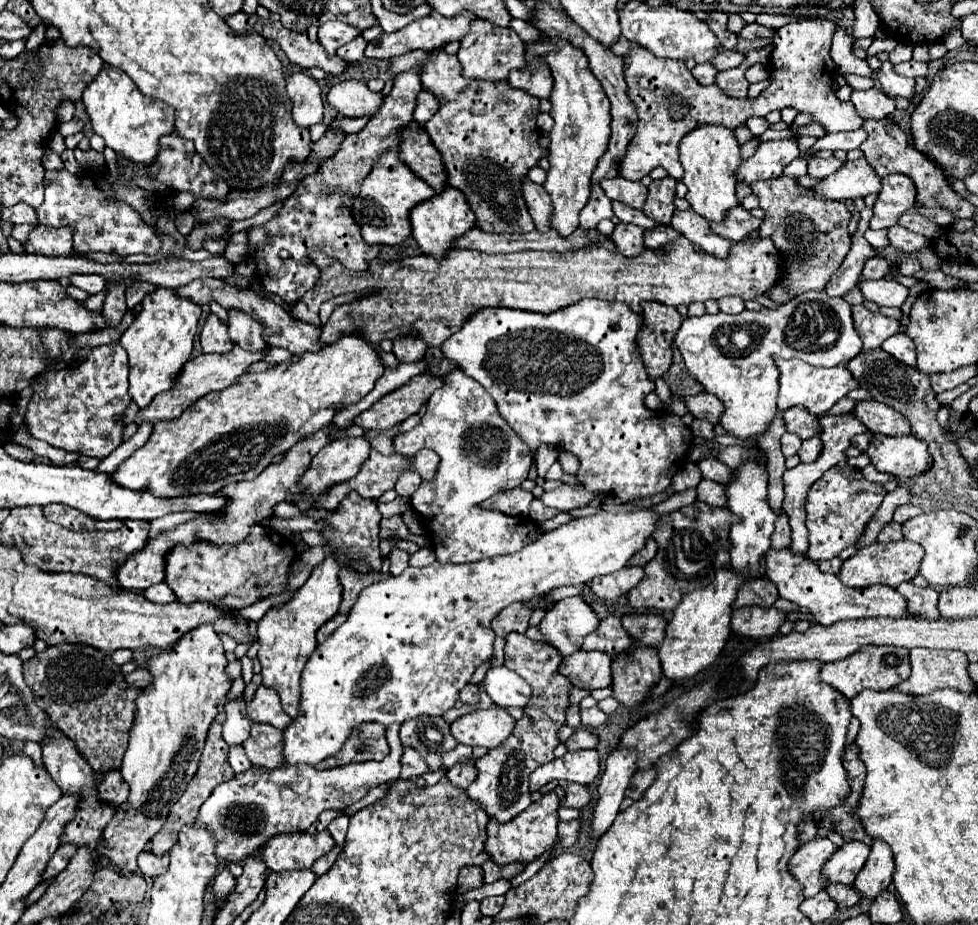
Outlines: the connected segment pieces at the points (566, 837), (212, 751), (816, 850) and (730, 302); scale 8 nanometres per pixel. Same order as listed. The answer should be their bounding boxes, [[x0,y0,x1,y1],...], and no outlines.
[[559,821,579,847],[151,711,235,855],[789,835,837,897],[719,297,745,315]]

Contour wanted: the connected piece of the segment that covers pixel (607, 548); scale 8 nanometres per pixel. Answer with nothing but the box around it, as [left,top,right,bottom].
[283,509,659,765]

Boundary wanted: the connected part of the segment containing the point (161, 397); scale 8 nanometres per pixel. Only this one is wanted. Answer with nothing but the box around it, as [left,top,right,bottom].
[117,345,267,425]

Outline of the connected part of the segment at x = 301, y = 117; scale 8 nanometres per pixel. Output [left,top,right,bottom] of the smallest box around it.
[287,73,323,127]

